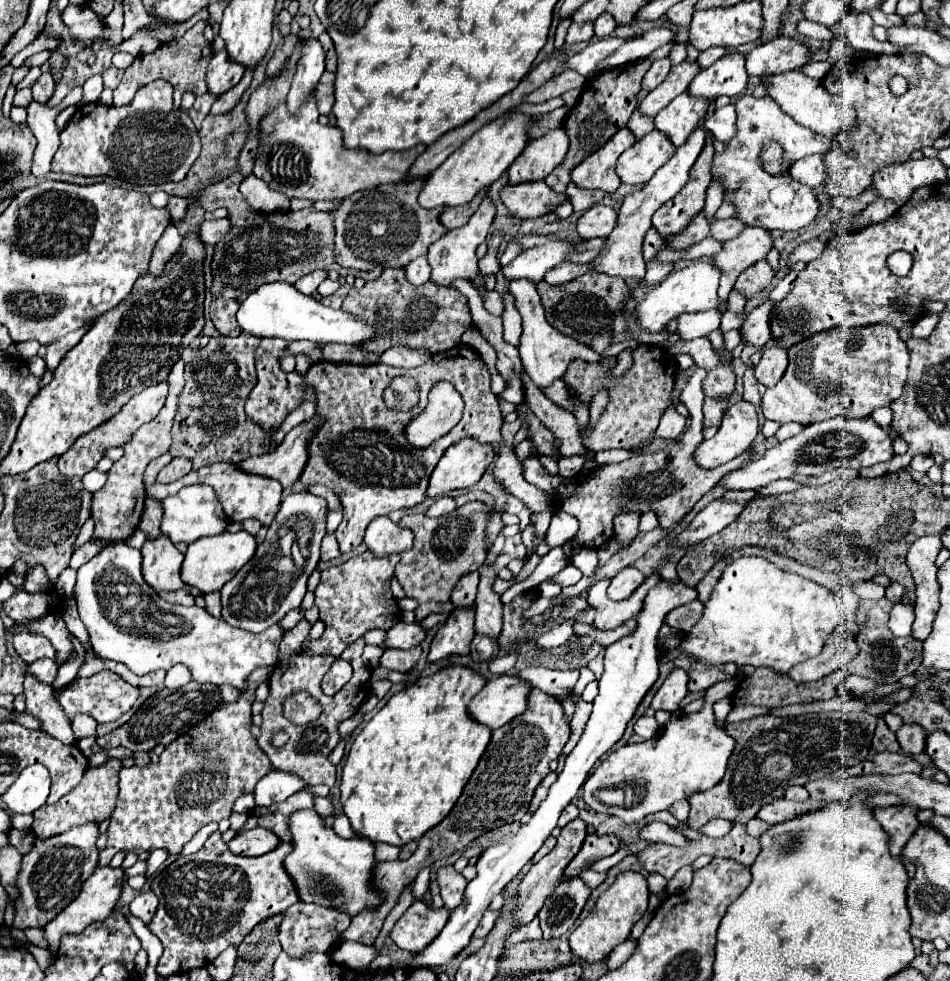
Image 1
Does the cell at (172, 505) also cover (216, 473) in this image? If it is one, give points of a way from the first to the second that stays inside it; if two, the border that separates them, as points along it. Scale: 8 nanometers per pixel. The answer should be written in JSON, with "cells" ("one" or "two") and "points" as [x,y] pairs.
{"cells":"two","points":[[161,501],[166,496],[176,494],[184,486],[206,484],[214,489],[220,504],[222,504],[224,514],[226,514],[229,521]]}

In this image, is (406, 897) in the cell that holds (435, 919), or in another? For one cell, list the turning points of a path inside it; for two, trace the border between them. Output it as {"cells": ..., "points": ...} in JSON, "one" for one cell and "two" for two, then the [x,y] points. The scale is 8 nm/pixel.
{"cells":"two","points":[[389,936],[390,930],[398,922],[398,918],[414,904],[415,899]]}

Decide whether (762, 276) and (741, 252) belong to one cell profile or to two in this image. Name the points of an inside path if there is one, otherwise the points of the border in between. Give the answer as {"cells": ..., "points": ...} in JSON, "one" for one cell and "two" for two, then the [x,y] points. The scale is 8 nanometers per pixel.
{"cells":"two","points":[[734,289],[738,276],[742,272],[744,272],[744,270],[747,270],[750,266],[753,266],[756,262],[766,259]]}

